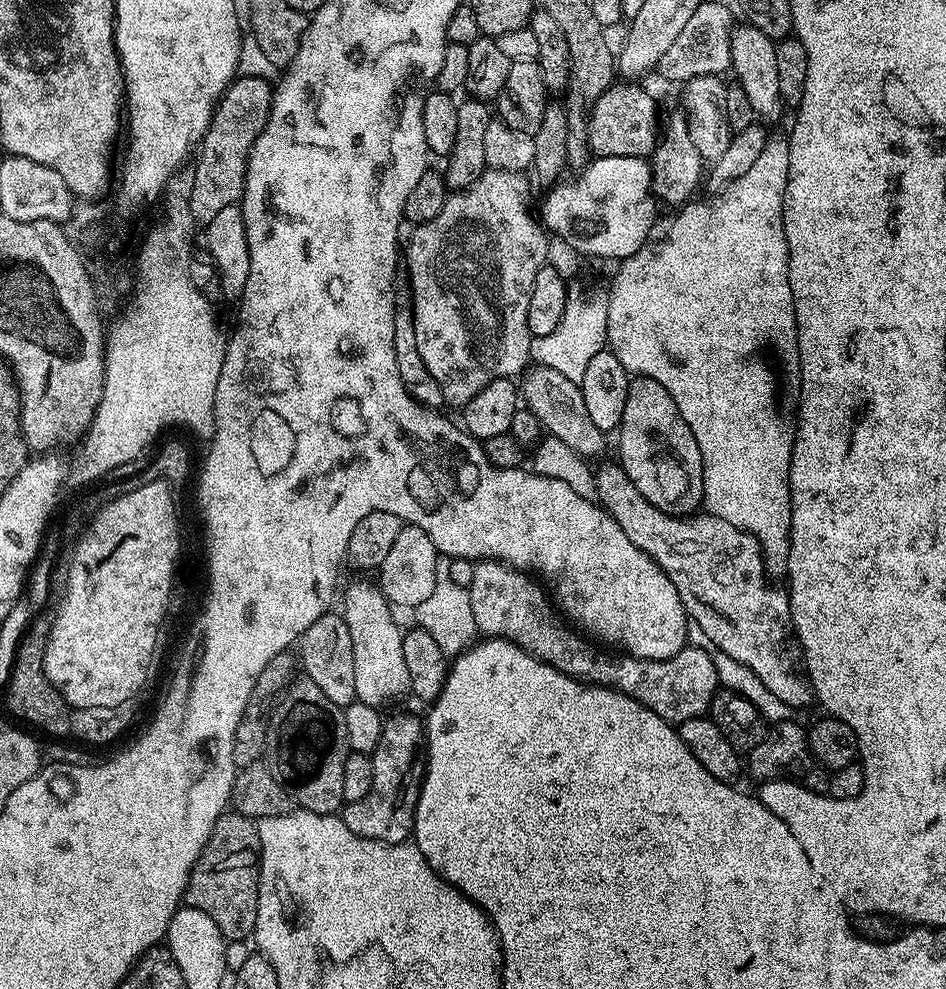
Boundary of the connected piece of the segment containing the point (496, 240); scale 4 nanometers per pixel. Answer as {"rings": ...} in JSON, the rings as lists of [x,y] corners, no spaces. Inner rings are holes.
{"rings":[[[488,168],[475,180],[469,188],[453,191],[448,201],[438,210],[438,218],[425,224],[417,224],[411,229],[412,237],[408,240],[408,249],[403,249],[402,260],[408,263],[408,284],[412,287],[412,302],[410,309],[413,316],[415,337],[418,342],[418,351],[426,370],[433,376],[435,382],[441,387],[445,405],[457,404],[463,406],[482,390],[482,386],[490,386],[495,380],[516,378],[529,367],[532,331],[526,322],[526,310],[530,310],[530,290],[534,290],[534,278],[540,268],[545,267],[548,256],[548,240],[545,229],[539,219],[528,209],[528,180],[527,175],[519,172],[507,172],[497,168]]]}

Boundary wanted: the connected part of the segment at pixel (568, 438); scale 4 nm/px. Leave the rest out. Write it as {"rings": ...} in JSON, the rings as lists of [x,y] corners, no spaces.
{"rings":[[[536,364],[523,373],[518,388],[522,393],[523,403],[538,418],[541,429],[551,439],[566,442],[566,446],[570,446],[570,450],[574,450],[579,456],[585,458],[593,458],[592,456],[603,454],[606,436],[594,424],[589,411],[586,410],[581,385],[575,384],[566,378],[566,374],[559,373],[556,369]]]}

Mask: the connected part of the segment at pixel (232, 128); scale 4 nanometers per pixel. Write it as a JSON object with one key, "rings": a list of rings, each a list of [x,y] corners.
{"rings":[[[240,74],[221,96],[204,139],[198,145],[197,160],[194,160],[194,190],[190,190],[190,210],[197,225],[206,226],[210,218],[215,218],[223,208],[237,203],[243,196],[248,155],[270,118],[273,91],[273,85],[268,85],[262,77]]]}

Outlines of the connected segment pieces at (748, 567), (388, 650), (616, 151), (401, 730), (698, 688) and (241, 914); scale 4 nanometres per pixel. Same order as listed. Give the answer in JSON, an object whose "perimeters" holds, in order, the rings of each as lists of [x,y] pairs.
{"perimeters":[[[[616,462],[595,469],[594,496],[626,530],[626,538],[666,573],[682,598],[689,621],[700,627],[718,651],[749,668],[757,682],[786,707],[804,708],[813,703],[812,686],[802,671],[800,641],[792,630],[788,593],[783,587],[768,584],[772,582],[764,571],[764,553],[751,534],[717,516],[681,518],[658,510],[638,494],[638,486]]],[[[356,580],[348,589],[343,589],[344,609],[342,615],[350,630],[350,646],[354,646],[354,690],[356,700],[366,706],[381,710],[387,704],[409,695],[412,683],[406,670],[406,661],[402,659],[402,628],[396,625],[392,617],[394,611],[389,597],[380,591],[375,583],[367,584]]],[[[620,83],[607,88],[592,108],[592,119],[588,121],[589,149],[596,156],[651,157],[658,143],[656,100],[646,89],[636,85],[639,83]]],[[[392,716],[384,720],[382,738],[378,738],[378,746],[370,753],[374,766],[374,782],[366,798],[358,798],[353,804],[345,803],[342,819],[345,826],[355,836],[367,840],[381,840],[384,844],[403,844],[412,835],[414,810],[418,806],[420,787],[424,781],[424,765],[426,763],[426,724],[416,716]]],[[[485,558],[475,561],[474,578],[467,590],[470,606],[474,606],[476,630],[481,637],[511,640],[531,656],[553,664],[562,674],[586,684],[615,688],[642,702],[642,706],[654,710],[658,718],[667,720],[673,726],[682,725],[695,716],[703,716],[711,709],[712,699],[721,687],[720,676],[716,673],[715,662],[702,649],[686,646],[674,654],[674,658],[665,660],[643,660],[637,656],[616,655],[601,650],[561,619],[550,603],[549,593],[532,580],[535,579],[531,575],[499,560]]],[[[235,810],[229,811],[214,826],[198,862],[194,862],[192,872],[188,875],[183,903],[194,910],[202,910],[202,914],[210,914],[225,941],[247,941],[256,931],[259,850],[256,824]]]]}

